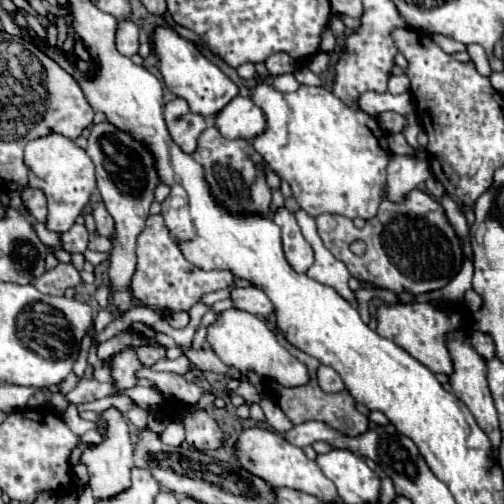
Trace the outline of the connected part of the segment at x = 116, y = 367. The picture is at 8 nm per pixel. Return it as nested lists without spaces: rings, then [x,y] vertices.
[[[123,347],[113,355],[109,367],[113,377],[113,387],[117,391],[123,391],[123,389],[133,389],[137,385],[135,373],[143,369],[145,365],[139,361],[135,347]]]

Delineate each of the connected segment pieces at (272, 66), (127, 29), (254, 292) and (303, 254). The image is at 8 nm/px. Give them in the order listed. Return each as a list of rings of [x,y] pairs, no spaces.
[[[273,53],[273,55],[265,61],[265,65],[267,65],[267,69],[269,69],[271,75],[293,73],[295,63],[297,63],[297,61],[295,61],[291,55],[287,55],[287,53]]]
[[[121,21],[117,27],[117,51],[131,57],[139,49],[139,29],[133,21]]]
[[[245,287],[245,289],[233,289],[231,299],[235,303],[237,309],[253,313],[253,315],[261,315],[267,317],[271,313],[275,313],[275,307],[271,303],[271,299],[265,295],[265,291],[257,289],[257,287]]]
[[[279,207],[273,213],[273,221],[281,227],[281,237],[283,237],[283,251],[297,273],[305,273],[311,263],[313,263],[313,249],[301,235],[301,229],[293,217],[293,213],[287,207]]]

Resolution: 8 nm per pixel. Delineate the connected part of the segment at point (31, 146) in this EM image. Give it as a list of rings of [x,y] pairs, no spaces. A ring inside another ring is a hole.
[[[49,133],[25,145],[25,165],[29,167],[29,187],[41,189],[49,203],[47,229],[55,233],[69,231],[95,189],[95,165],[85,149],[61,133]]]

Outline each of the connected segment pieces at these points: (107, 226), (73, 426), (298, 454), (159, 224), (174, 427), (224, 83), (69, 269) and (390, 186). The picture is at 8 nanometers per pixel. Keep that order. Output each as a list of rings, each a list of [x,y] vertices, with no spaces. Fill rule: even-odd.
[[[103,201],[93,203],[93,205],[91,205],[91,213],[93,213],[93,217],[95,217],[97,231],[99,231],[101,235],[109,237],[109,235],[111,235],[111,229],[113,229],[113,219],[111,219],[111,215],[107,213],[107,209],[105,209]]]
[[[69,405],[69,407],[67,407],[67,411],[65,411],[65,423],[67,423],[67,427],[69,427],[75,435],[79,435],[79,437],[83,437],[87,431],[95,429],[95,423],[83,421],[83,419],[77,415],[77,407],[75,407],[75,405]]]
[[[261,427],[241,429],[233,455],[235,455],[235,459],[239,459],[239,465],[245,471],[265,479],[269,485],[275,485],[277,489],[279,487],[299,489],[299,491],[311,493],[323,501],[337,501],[339,499],[335,493],[335,485],[323,475],[323,471],[317,467],[317,463],[309,461],[299,447],[291,445],[277,431],[269,431],[269,429],[261,429]]]
[[[161,213],[151,215],[147,219],[147,225],[139,237],[137,257],[139,257],[139,263],[137,263],[137,273],[133,277],[133,295],[147,309],[159,315],[173,315],[177,311],[189,311],[195,303],[201,301],[203,295],[225,289],[235,281],[235,275],[231,271],[219,271],[219,269],[203,271],[195,267],[193,263],[189,263],[183,257],[175,237],[165,227]]]
[[[173,419],[173,421],[167,425],[167,429],[165,429],[165,443],[169,443],[169,445],[177,447],[177,445],[181,445],[181,443],[183,443],[183,439],[185,439],[183,423],[179,423],[179,421],[175,421],[175,419]]]
[[[165,25],[155,27],[153,49],[159,57],[159,71],[163,75],[167,89],[177,97],[185,99],[193,113],[199,113],[203,117],[213,117],[239,93],[237,85],[215,63],[211,63],[191,41],[179,37],[171,27]]]
[[[59,263],[57,267],[33,279],[31,283],[38,291],[51,296],[63,296],[68,288],[81,283],[79,272],[71,263]]]
[[[391,155],[387,165],[387,193],[391,201],[401,201],[405,193],[415,189],[429,175],[429,163],[421,163],[415,155]]]

